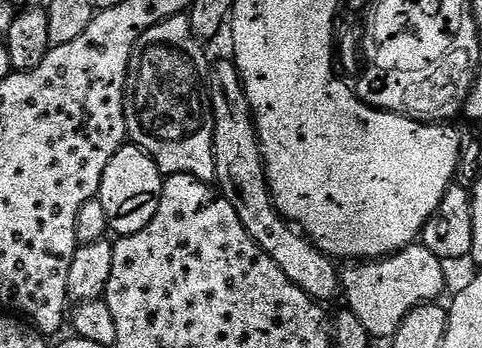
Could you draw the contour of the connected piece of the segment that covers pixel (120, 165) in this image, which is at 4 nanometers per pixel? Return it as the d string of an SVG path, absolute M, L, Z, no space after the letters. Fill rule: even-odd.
M126 143L107 163L107 171L103 171L99 199L103 203L103 211L107 211L107 223L110 230L118 238L130 237L155 219L155 211L159 207L163 174L161 168L135 144Z

